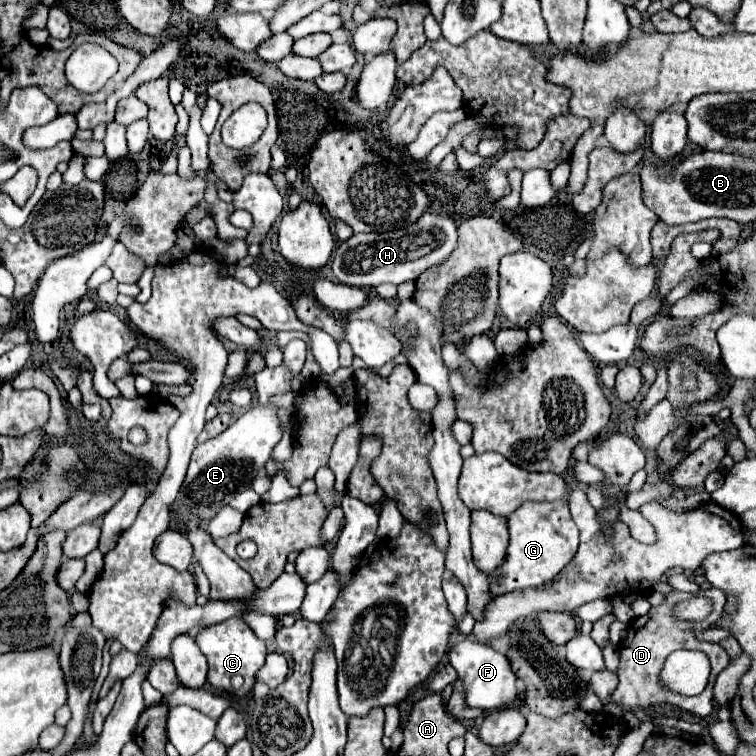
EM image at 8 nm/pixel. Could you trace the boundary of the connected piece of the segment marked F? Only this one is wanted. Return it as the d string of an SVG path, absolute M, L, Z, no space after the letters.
M467 638L451 650L449 662L455 668L457 678L463 684L465 700L471 708L481 708L481 710L489 712L489 710L497 710L517 698L517 676L511 672L507 656L495 652L489 644L481 644L481 642Z

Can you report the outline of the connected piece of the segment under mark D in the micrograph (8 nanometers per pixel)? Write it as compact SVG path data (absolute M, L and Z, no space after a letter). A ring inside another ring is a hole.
M711 588L707 590L707 596L713 600L713 614L699 622L699 624L687 624L687 622L673 622L671 620L671 608L675 602L679 600L685 600L689 598L689 594L685 592L679 592L679 590L673 590L669 594L665 594L665 600L663 604L659 606L653 606L649 610L649 614L645 616L645 624L633 632L631 636L627 636L621 644L621 660L619 660L619 670L617 670L617 676L619 676L619 686L617 690L613 692L613 704L621 704L621 712L623 714L633 714L637 708L641 710L649 710L649 706L655 706L655 704L663 704L663 702L671 702L673 706L679 706L691 714L697 714L701 718L709 716L711 710L713 710L713 686L715 686L715 680L719 676L719 672L723 668L727 668L729 664L729 654L715 642L697 642L695 634L701 632L701 630L707 630L711 628L713 624L717 624L717 620L721 618L723 614L723 604L725 604L725 592L721 592L719 588ZM673 650L699 650L703 654L707 654L709 662L711 662L711 676L709 676L709 684L707 688L703 690L703 694L699 696L675 696L675 694L669 694L661 688L657 676L665 664L665 658L673 652Z

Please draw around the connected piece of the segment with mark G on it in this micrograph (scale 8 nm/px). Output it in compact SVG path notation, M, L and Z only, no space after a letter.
M523 502L507 518L507 524L511 542L507 546L505 562L491 574L489 592L493 598L519 588L533 588L551 582L577 552L579 530L565 502Z

